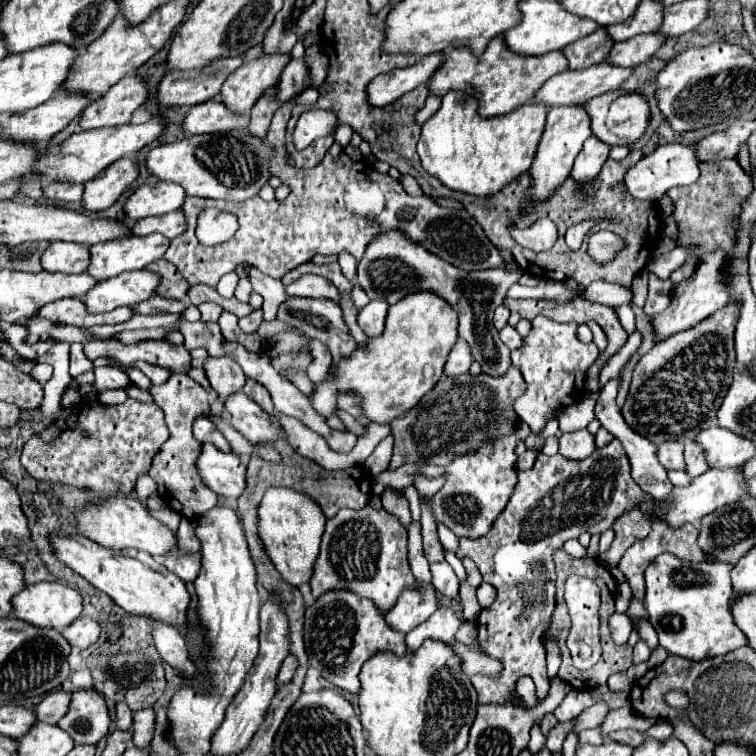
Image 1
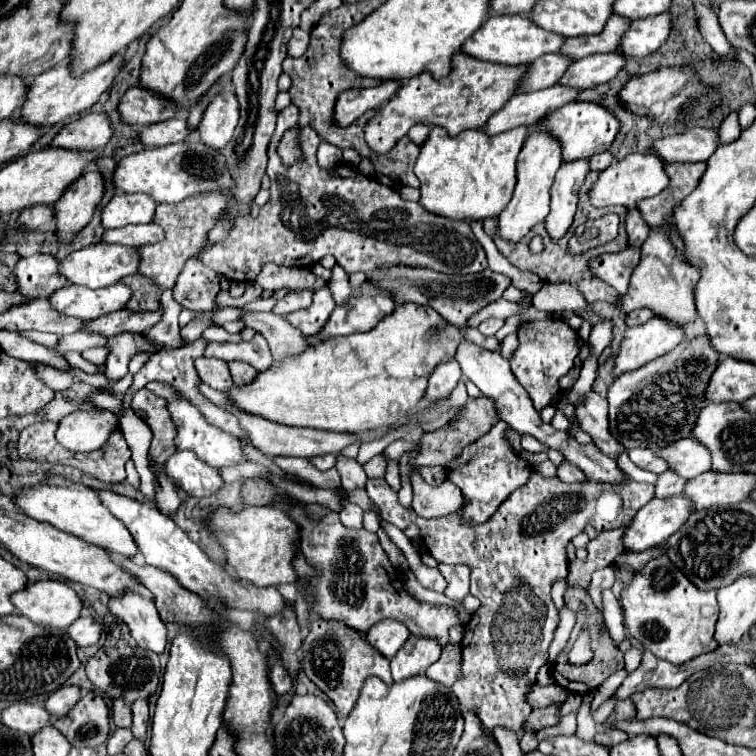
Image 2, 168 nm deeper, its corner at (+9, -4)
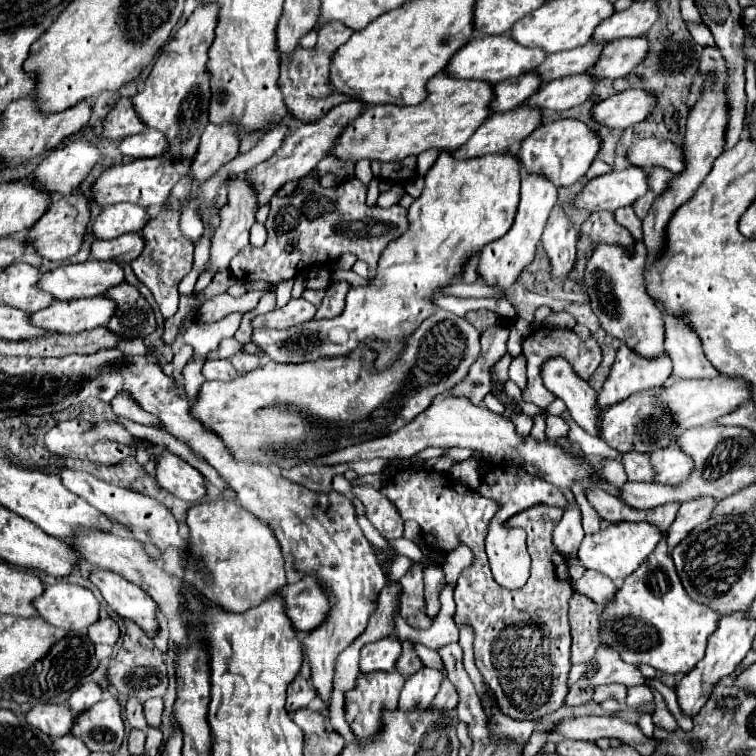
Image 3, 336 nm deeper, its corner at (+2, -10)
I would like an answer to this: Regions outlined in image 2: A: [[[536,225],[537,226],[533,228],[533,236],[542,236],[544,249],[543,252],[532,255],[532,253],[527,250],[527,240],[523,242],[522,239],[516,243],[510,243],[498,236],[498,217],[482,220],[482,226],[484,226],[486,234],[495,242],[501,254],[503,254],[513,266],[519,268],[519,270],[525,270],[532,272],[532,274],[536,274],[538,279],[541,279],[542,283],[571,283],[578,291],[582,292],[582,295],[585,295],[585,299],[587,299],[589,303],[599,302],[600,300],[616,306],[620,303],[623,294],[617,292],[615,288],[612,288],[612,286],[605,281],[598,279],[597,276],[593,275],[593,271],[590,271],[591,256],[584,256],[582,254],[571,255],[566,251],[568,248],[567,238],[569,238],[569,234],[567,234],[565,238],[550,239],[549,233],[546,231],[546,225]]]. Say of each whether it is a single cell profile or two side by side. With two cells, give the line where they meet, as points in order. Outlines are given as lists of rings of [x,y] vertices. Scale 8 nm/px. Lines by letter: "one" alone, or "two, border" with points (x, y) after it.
A: one

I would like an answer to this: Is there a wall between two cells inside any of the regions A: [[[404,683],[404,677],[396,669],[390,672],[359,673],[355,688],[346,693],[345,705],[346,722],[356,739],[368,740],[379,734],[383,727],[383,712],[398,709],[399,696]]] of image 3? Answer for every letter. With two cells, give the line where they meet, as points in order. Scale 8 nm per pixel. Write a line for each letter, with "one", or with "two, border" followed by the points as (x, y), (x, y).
A: one

